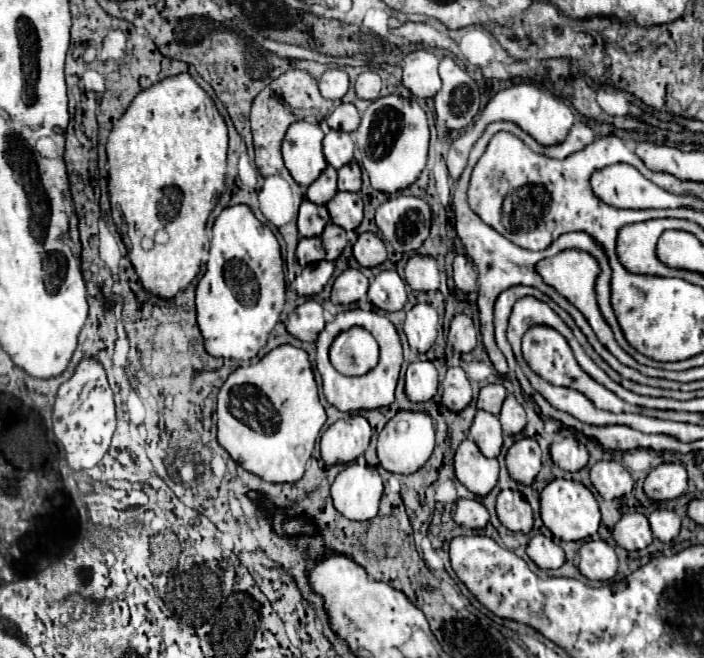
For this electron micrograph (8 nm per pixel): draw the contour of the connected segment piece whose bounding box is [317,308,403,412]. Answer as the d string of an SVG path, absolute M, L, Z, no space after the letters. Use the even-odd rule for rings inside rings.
M353 308L353 310L345 310L345 312L339 312L335 316L333 322L327 322L323 332L319 334L317 338L317 372L321 374L321 382L323 382L323 394L327 398L327 402L331 406L335 406L337 410L341 412L351 412L351 410L373 410L373 408L381 408L381 406L389 406L393 402L393 394L395 394L395 386L397 386L397 378L399 378L399 370L401 370L401 364L403 364L403 352L401 352L401 340L399 340L399 334L395 330L395 326L385 318L381 316L379 312L375 310L361 310L361 308ZM353 326L361 326L365 330L369 330L373 334L373 338L379 342L379 348L381 348L381 356L379 356L379 364L369 370L367 374L363 376L343 376L339 374L331 362L329 362L329 346L331 342L335 340L337 332L343 332L343 330L349 330Z

